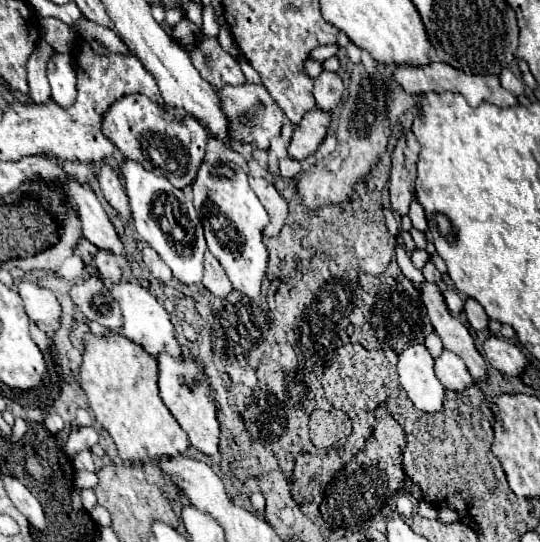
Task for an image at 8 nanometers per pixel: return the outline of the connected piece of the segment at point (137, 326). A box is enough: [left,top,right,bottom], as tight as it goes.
[108,281,182,359]

